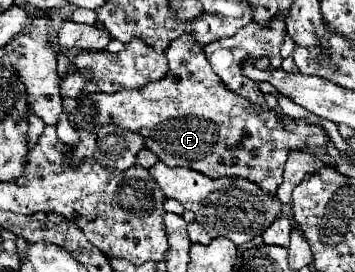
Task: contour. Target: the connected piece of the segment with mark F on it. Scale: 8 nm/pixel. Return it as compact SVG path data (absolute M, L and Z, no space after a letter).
M182 34L174 44L170 42L166 58L170 70L162 80L154 80L138 90L86 94L96 110L92 124L116 124L138 132L144 136L144 146L168 166L192 168L210 178L246 178L266 194L274 194L282 184L288 150L302 146L300 130L304 130L306 148L326 146L328 136L320 126L292 118L280 118L278 124L272 110L256 110L250 100L228 90L192 34Z

